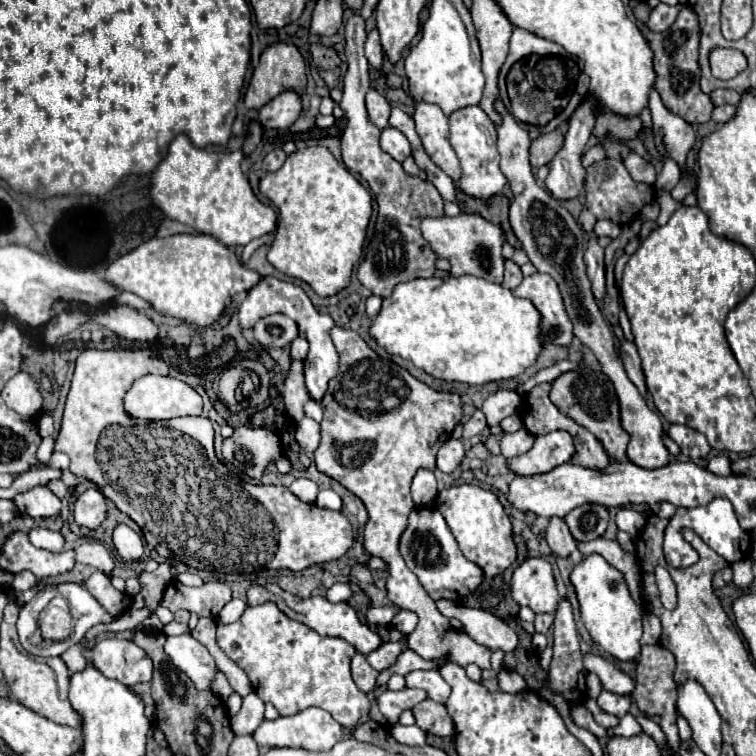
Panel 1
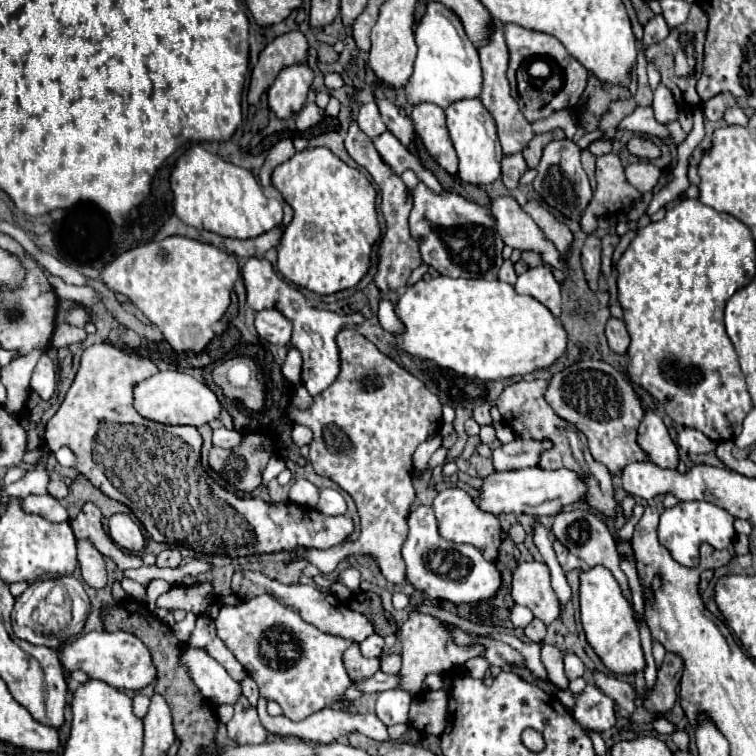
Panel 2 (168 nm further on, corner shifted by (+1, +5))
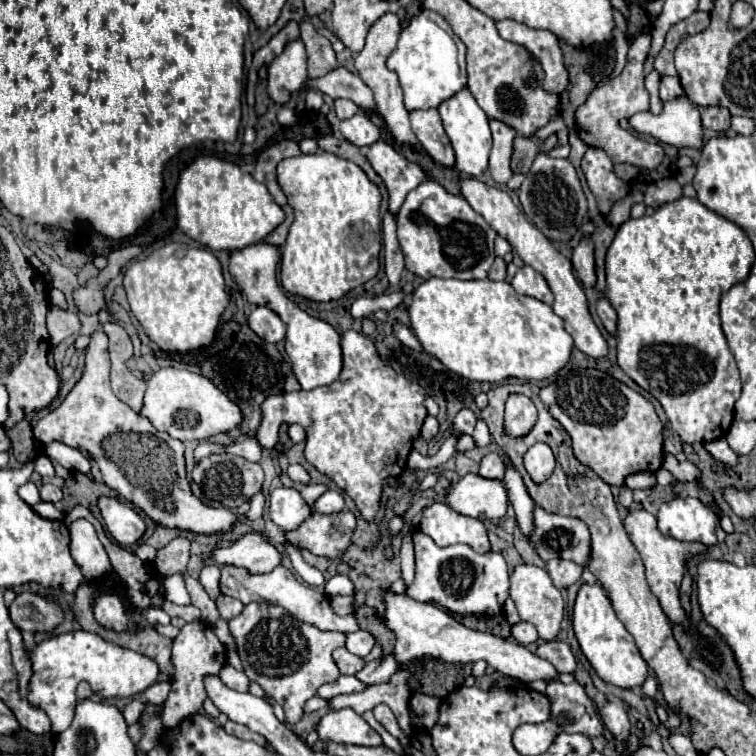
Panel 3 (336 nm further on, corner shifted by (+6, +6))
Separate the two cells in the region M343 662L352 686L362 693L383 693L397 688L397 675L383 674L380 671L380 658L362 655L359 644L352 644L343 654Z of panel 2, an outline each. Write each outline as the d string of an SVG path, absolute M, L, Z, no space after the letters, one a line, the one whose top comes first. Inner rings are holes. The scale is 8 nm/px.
M352 644L344 651L343 662L351 680L369 678L380 669L380 658L362 655L359 644Z
M380 670L369 678L352 680L352 686L366 694L383 693L383 691L397 688L397 683L399 683L397 675L383 674Z

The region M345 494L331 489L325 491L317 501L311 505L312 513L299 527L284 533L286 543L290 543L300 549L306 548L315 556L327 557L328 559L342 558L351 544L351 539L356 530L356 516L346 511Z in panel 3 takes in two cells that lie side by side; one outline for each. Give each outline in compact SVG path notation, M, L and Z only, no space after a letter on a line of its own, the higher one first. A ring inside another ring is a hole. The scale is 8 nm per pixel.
M331 489L325 491L317 501L311 505L312 513L339 514L346 509L345 494Z
M350 511L339 514L311 513L299 527L284 533L286 543L306 548L315 556L342 558L356 530L356 516Z

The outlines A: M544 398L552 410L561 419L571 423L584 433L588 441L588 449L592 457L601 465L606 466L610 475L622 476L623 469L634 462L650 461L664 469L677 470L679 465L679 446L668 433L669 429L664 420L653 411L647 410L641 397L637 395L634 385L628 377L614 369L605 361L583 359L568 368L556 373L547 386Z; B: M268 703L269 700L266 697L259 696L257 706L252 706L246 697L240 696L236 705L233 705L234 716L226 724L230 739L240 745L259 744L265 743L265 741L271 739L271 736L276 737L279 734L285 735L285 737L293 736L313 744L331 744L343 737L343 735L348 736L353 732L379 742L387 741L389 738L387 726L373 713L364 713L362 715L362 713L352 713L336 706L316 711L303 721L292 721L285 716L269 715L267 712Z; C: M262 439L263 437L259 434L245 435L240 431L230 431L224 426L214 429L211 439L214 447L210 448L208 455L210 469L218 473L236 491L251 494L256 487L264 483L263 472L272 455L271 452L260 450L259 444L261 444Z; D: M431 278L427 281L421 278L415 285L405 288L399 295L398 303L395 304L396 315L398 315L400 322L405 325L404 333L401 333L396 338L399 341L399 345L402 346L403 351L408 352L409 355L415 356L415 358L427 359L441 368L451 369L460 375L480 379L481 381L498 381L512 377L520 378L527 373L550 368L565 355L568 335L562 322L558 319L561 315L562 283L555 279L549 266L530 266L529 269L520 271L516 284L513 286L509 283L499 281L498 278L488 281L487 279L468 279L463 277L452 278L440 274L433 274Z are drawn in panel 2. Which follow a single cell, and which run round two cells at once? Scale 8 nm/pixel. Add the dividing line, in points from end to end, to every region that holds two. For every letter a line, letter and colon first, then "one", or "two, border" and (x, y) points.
A: two, border (647, 410), (637, 428), (636, 438), (636, 442), (645, 453), (647, 459)
B: two, border (257, 706), (256, 714), (259, 721), (270, 736)
C: two, border (246, 435), (241, 443), (231, 448), (214, 447)
D: two, border (514, 286), (514, 289), (520, 294), (529, 294), (539, 300), (557, 317)

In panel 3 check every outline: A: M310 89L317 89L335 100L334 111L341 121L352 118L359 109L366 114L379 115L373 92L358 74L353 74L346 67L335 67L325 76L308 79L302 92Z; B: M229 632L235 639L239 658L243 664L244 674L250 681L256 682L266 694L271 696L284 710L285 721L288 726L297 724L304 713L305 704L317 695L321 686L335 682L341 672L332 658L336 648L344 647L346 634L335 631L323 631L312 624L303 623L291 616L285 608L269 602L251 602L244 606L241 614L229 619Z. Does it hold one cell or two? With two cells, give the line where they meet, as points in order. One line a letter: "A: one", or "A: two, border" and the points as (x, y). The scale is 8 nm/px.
A: two, border (334, 99), (346, 97), (360, 108)
B: one

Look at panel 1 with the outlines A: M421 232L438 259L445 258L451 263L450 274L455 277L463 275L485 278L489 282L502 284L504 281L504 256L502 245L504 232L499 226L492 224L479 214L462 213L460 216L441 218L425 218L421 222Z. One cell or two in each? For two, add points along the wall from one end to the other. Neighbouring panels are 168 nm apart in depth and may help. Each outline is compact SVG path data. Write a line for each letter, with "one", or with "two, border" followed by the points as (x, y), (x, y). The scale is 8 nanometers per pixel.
A: one

